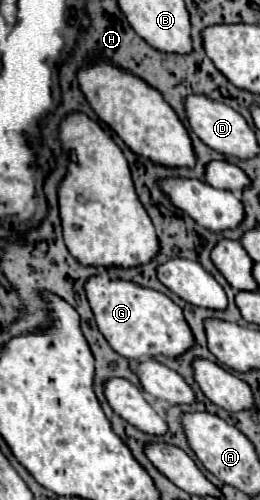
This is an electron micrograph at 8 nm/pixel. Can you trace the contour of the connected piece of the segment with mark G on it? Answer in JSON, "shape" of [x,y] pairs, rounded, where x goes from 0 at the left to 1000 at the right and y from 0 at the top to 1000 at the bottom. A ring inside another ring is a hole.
{"shape":[[[354,552],[331,568],[331,584],[385,664],[415,688],[485,720],[562,720],[600,712],[692,716],[754,688],[700,616],[623,584],[538,576],[477,560],[438,564],[400,552]]]}

